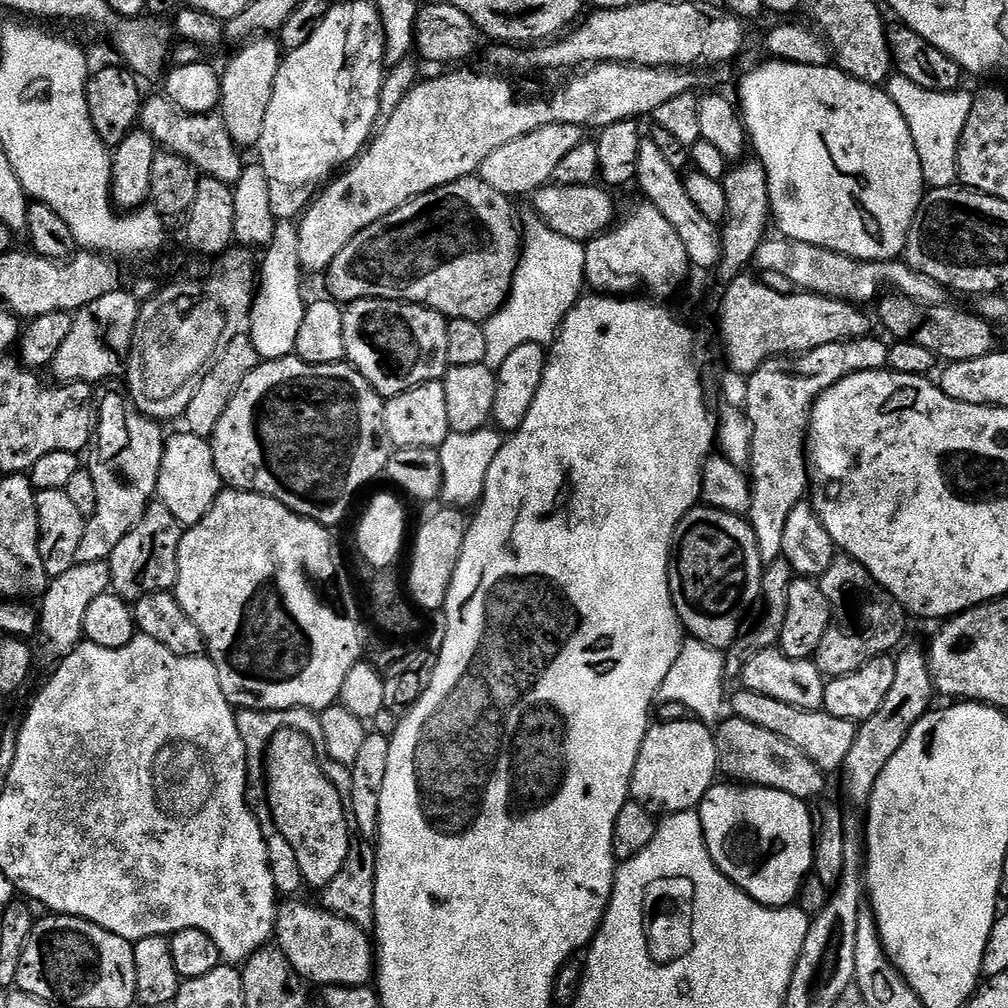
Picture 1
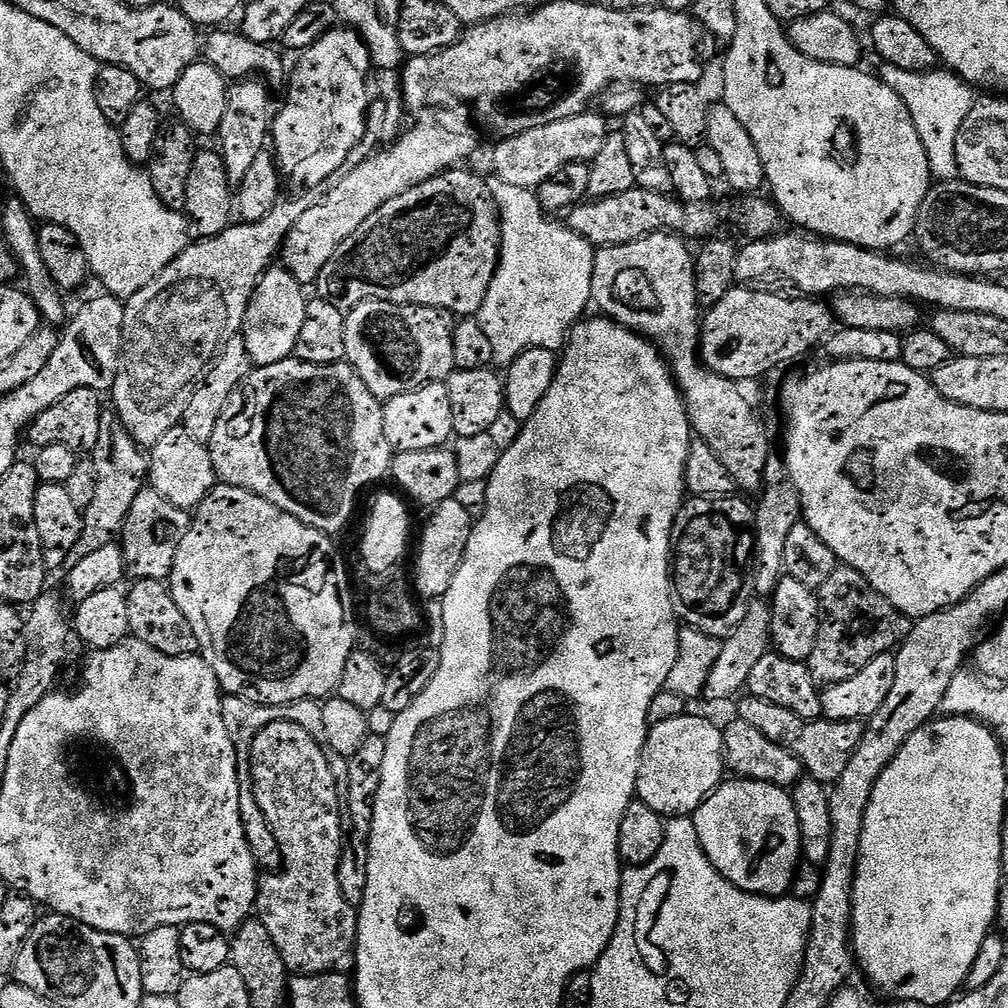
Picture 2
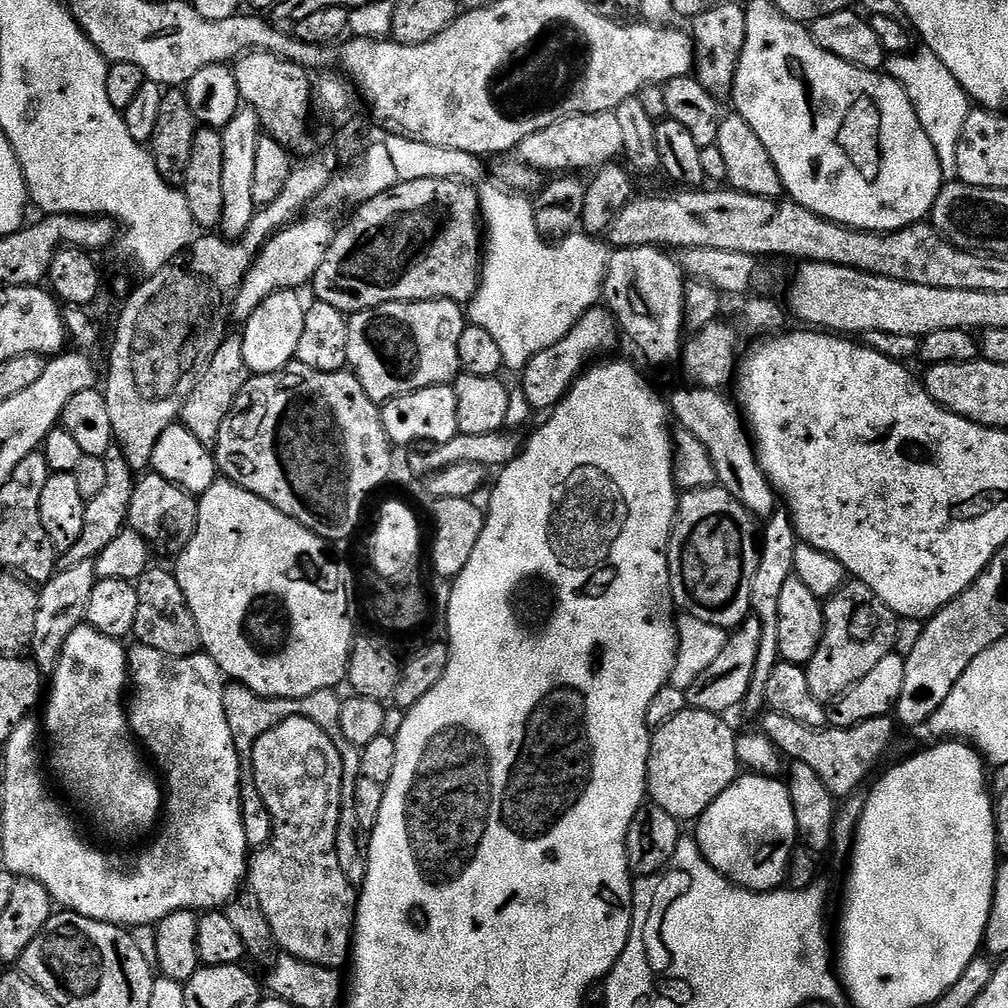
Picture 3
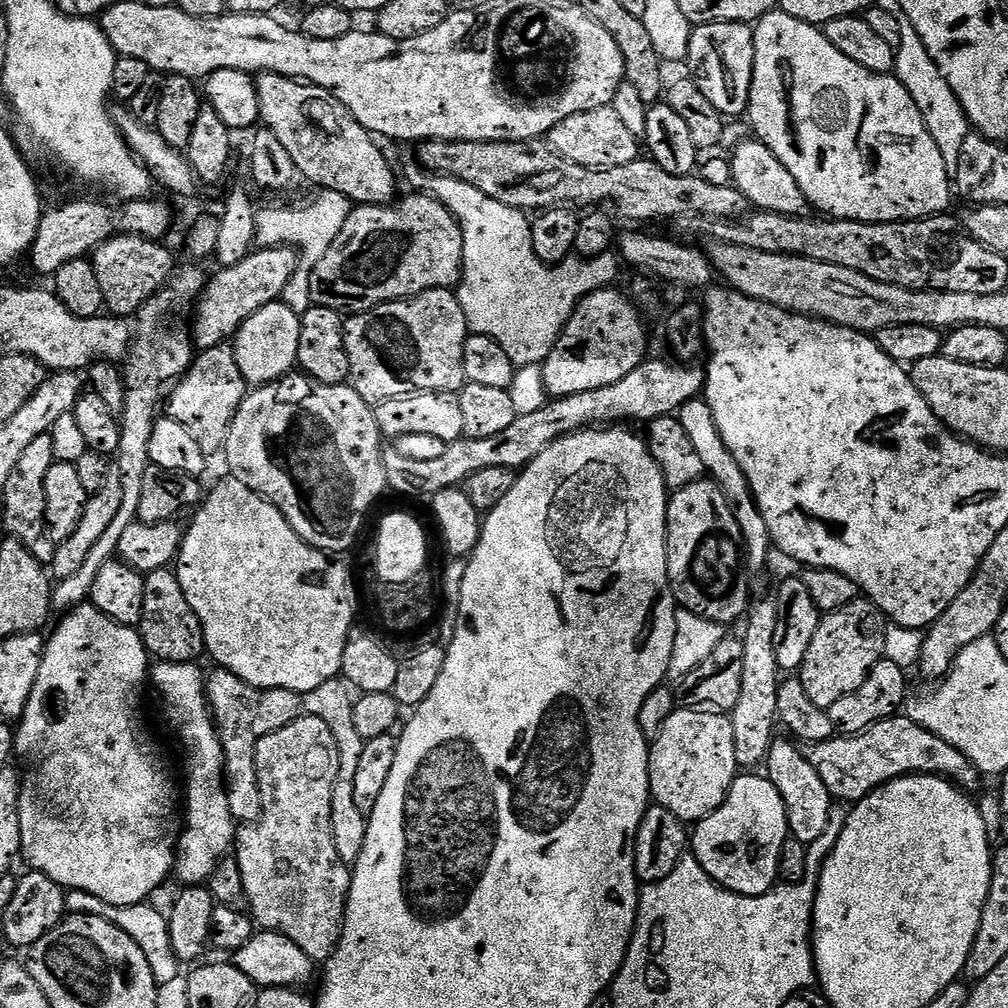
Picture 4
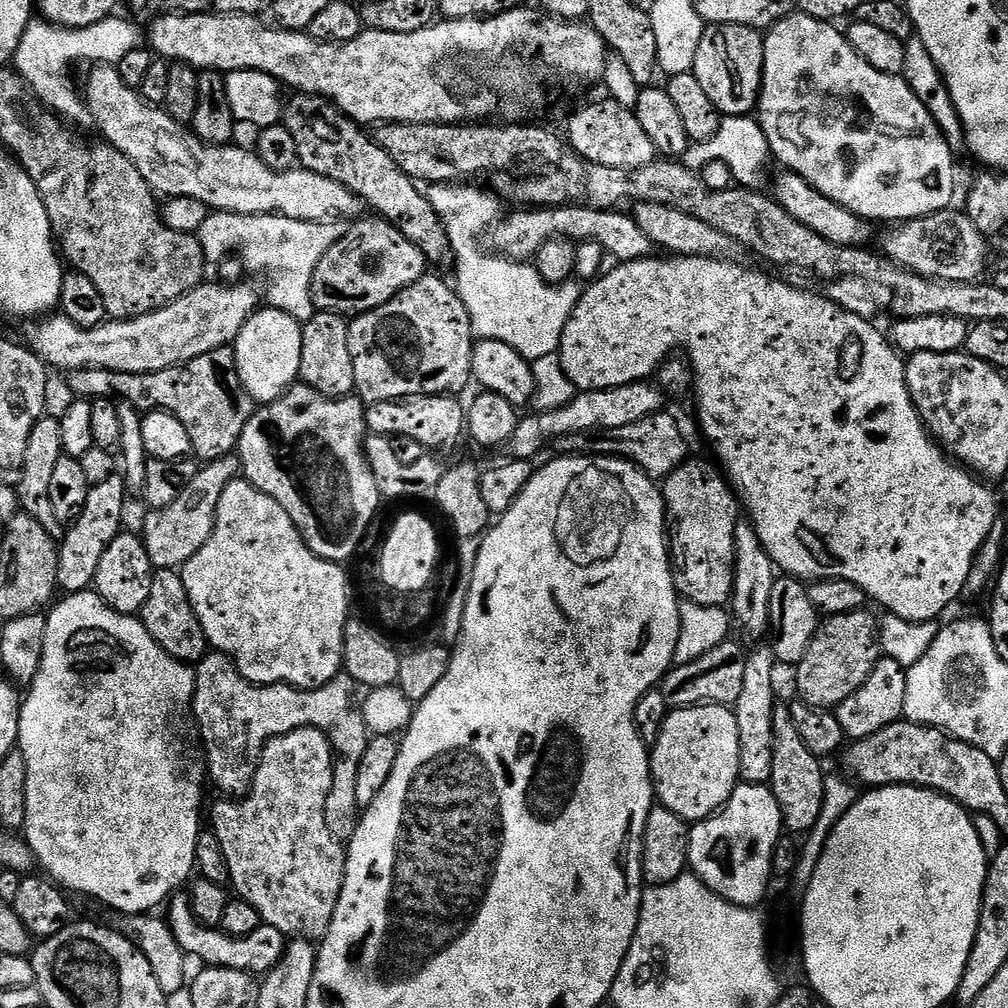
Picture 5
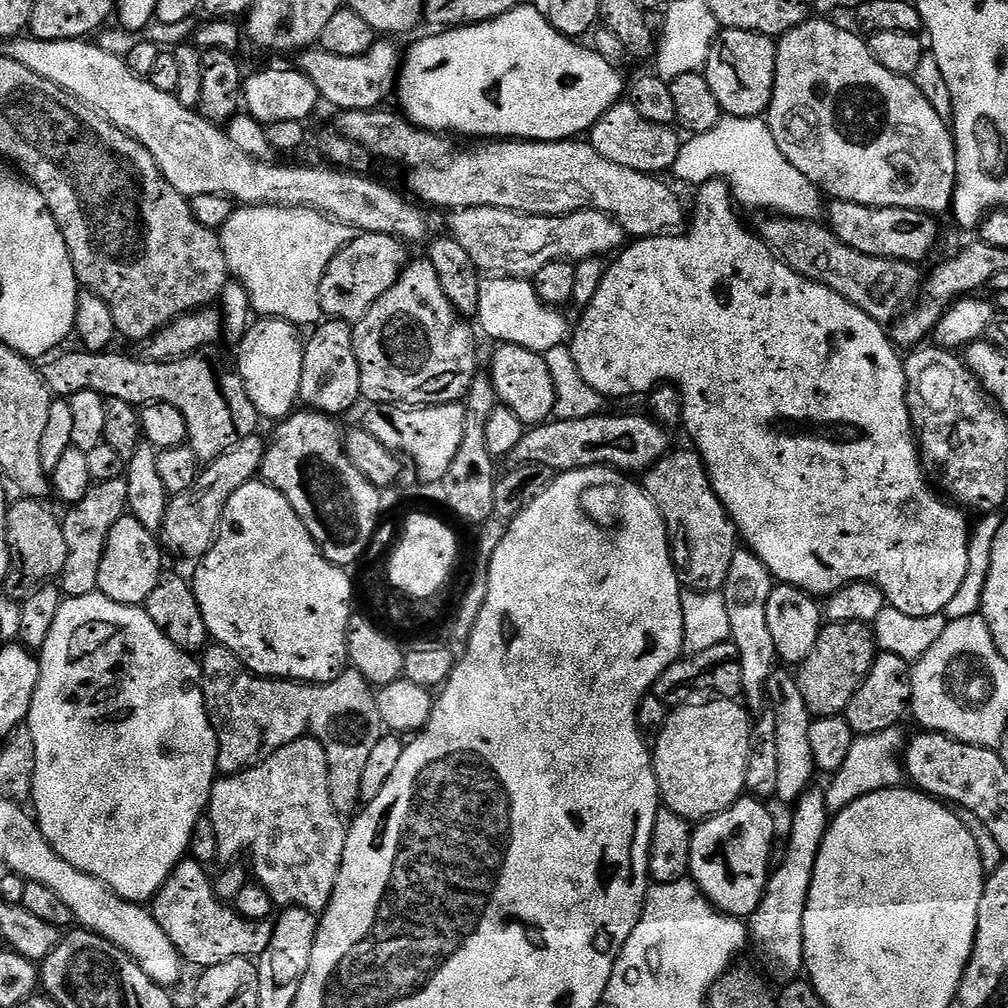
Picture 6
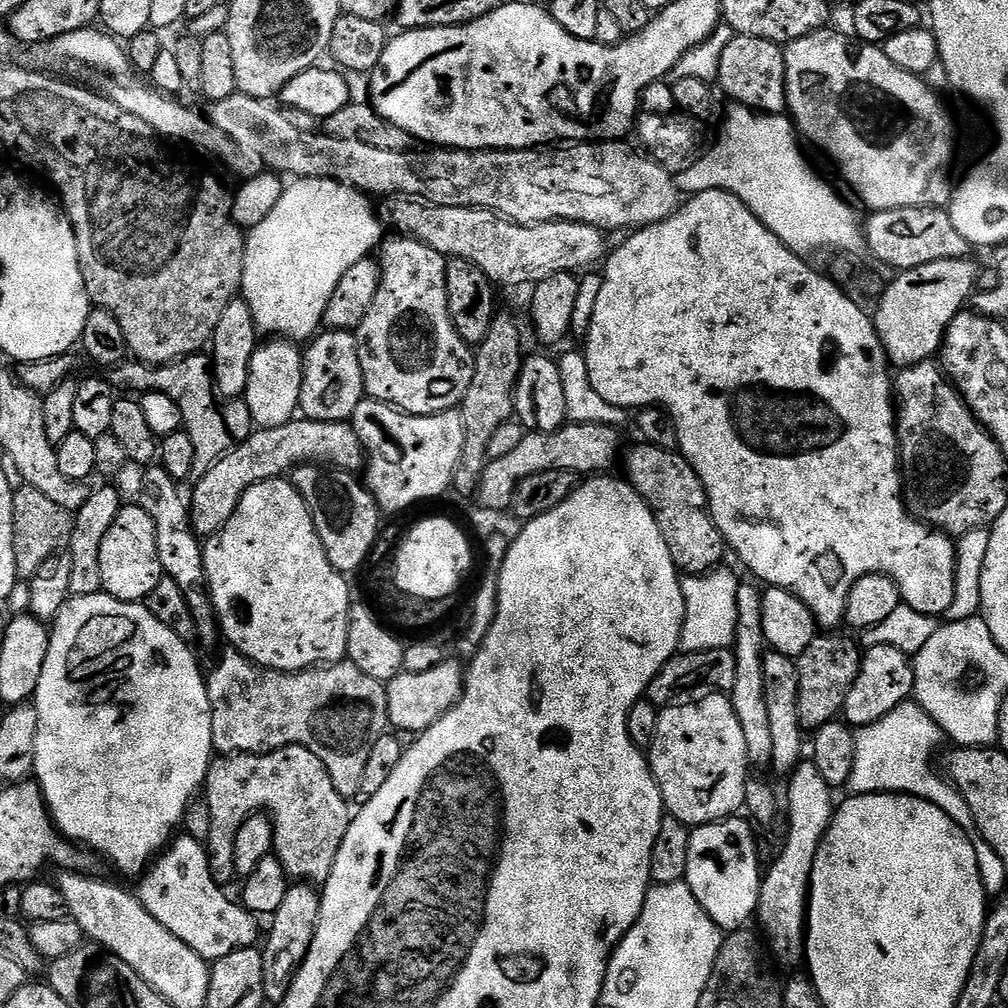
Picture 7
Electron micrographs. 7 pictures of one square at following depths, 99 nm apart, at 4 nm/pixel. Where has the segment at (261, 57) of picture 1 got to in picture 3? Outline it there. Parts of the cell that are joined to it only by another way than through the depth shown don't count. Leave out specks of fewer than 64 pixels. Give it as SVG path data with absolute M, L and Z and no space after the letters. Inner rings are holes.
M247 106L241 107L240 111L230 118L230 122L220 132L222 138L222 222L219 231L228 238L239 238L246 234L250 222L256 216L258 207L254 200L254 166L257 165L257 149L262 137L262 129L258 122L258 114L254 109Z

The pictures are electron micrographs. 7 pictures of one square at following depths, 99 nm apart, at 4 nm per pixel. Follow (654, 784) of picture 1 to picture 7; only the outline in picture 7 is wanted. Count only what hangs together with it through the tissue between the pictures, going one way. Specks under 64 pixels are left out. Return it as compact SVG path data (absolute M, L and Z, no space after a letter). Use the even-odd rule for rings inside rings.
M713 692L695 702L677 702L665 707L658 718L658 734L654 734L654 742L646 755L671 819L687 826L714 824L735 817L743 809L746 782L750 778L746 738L742 735L738 714L734 714L732 701L725 693Z

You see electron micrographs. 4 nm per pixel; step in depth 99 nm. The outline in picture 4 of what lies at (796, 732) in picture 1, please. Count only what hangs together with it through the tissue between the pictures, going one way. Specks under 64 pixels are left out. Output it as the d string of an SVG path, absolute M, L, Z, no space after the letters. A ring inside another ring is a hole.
M897 714L870 726L865 732L856 736L830 737L826 742L807 744L803 747L804 757L814 770L818 770L818 778L830 790L833 801L855 802L866 798L875 788L889 784L903 776L942 776L945 780L964 790L972 790L982 780L976 767L950 742L938 738L930 730L918 726L907 714Z

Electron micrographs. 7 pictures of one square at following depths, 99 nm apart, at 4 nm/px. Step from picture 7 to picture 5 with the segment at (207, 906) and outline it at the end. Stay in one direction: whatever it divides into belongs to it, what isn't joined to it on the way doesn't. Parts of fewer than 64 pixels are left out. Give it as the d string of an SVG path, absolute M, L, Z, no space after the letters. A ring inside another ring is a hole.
M176 894L171 897L167 905L166 921L172 928L174 938L178 940L184 954L193 961L201 960L201 965L209 969L228 967L230 970L246 971L251 974L266 974L282 958L286 947L286 937L279 927L276 928L268 922L261 923L254 934L245 936L232 936L211 924L204 924L194 914L192 901L187 895Z

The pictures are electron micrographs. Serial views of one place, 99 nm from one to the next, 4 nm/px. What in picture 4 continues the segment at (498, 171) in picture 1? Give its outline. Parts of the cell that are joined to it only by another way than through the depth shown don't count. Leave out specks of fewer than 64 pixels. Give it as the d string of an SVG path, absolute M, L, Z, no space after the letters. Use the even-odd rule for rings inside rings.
M610 106L586 110L566 118L552 128L546 140L552 145L552 151L559 156L587 168L626 166L626 162L634 162L642 156L641 141L634 134L630 134L629 127L622 122L622 118L618 118L618 114Z

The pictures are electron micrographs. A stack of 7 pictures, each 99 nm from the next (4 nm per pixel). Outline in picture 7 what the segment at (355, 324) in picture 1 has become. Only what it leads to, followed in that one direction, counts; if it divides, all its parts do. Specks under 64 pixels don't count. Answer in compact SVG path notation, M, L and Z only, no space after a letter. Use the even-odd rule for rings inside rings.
M392 234L379 245L380 285L374 302L362 318L354 335L358 346L358 362L362 362L364 391L371 399L380 400L411 416L433 416L459 409L472 381L473 349L454 330L446 302L446 270L448 260L438 250L408 236Z

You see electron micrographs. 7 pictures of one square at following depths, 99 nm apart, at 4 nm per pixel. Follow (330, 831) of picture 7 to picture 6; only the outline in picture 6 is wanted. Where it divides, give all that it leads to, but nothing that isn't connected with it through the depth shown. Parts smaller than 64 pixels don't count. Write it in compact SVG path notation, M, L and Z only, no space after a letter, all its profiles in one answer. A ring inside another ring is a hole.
M305 738L283 744L261 764L233 776L220 776L212 785L206 816L214 826L214 835L218 837L219 859L228 860L224 862L235 861L232 860L235 856L243 854L240 844L246 840L247 828L252 828L246 840L252 864L250 872L259 886L270 894L273 905L305 908L313 914L323 913L328 907L341 870L348 828L330 802L329 763L326 762L326 750L317 740Z

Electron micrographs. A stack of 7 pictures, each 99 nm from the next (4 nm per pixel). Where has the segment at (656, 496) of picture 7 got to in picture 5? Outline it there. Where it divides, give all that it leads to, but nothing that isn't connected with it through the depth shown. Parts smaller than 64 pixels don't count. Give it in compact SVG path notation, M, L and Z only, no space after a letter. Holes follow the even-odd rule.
M695 458L685 460L682 466L678 466L678 470L674 470L674 474L670 474L662 482L662 495L667 519L671 521L670 559L673 567L672 580L676 583L677 593L690 602L722 608L731 601L734 590L736 569L734 534L742 516L742 508L732 485L722 475L721 469L715 463L712 464Z

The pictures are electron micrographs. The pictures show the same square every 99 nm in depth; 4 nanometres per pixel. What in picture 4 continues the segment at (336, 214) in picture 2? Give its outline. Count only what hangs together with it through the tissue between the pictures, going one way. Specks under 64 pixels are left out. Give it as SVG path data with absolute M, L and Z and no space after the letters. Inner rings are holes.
M285 246L254 250L246 258L242 258L238 266L220 268L217 276L213 275L209 279L204 295L200 297L194 310L194 323L190 331L195 347L203 350L231 341L256 311L283 297L290 278L294 278L297 263L297 249Z

